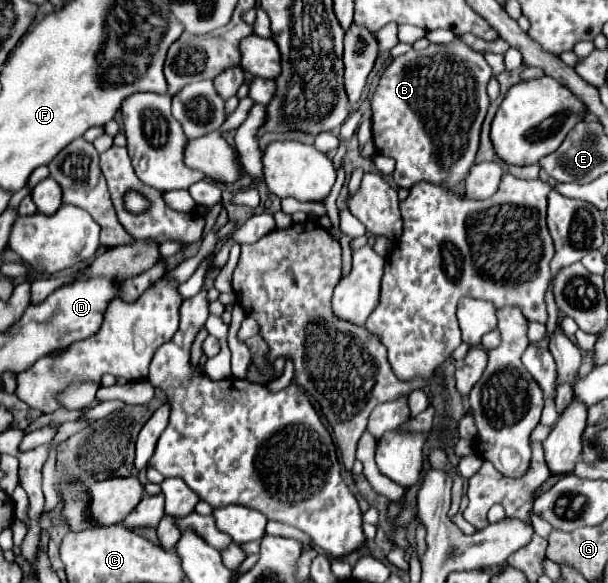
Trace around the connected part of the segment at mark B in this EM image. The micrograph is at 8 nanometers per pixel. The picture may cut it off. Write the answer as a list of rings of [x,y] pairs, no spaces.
[[[454,39],[448,45],[428,45],[424,51],[412,49],[392,59],[372,97],[372,137],[374,145],[378,143],[376,151],[396,161],[392,177],[398,187],[416,185],[418,181],[456,187],[468,175],[480,147],[480,129],[490,105],[486,95],[490,77],[492,69],[484,55],[472,51],[460,39]]]

